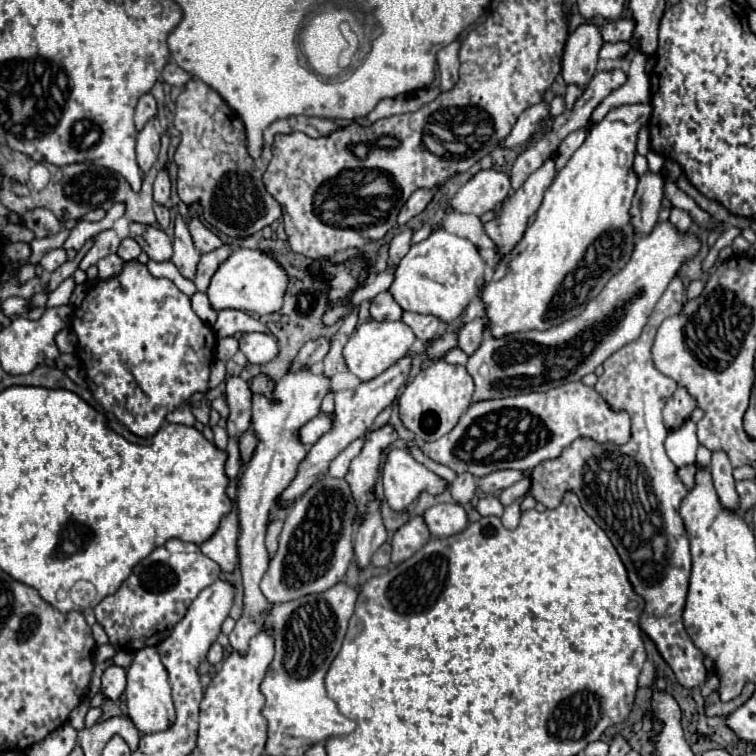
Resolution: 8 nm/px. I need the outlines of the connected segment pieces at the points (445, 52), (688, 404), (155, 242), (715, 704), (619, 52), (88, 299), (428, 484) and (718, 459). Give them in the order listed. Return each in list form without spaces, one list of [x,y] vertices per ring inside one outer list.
[[[459,41],[449,43],[437,53],[437,65],[439,65],[439,81],[441,81],[441,91],[451,89],[457,83],[457,71],[459,71]]]
[[[679,387],[663,409],[663,421],[669,429],[677,429],[679,425],[683,425],[689,419],[689,413],[693,409],[695,409],[695,399],[685,389]]]
[[[131,223],[129,225],[131,231],[131,239],[135,239],[141,249],[149,255],[149,259],[153,261],[169,261],[173,247],[169,237],[165,235],[165,231],[151,227],[151,225],[143,225],[143,223]]]
[[[711,693],[705,699],[705,715],[707,717],[715,717],[715,715],[723,715],[725,717],[729,711],[731,711],[731,703],[721,703],[717,693]]]
[[[621,41],[621,43],[605,43],[601,47],[601,59],[623,59],[629,53],[631,45]]]
[[[129,261],[117,275],[97,281],[91,291],[87,291],[79,311],[75,311],[75,321],[71,325],[79,339],[77,357],[89,379],[93,397],[139,437],[155,435],[167,413],[187,403],[191,395],[209,389],[209,367],[215,359],[211,327],[193,313],[189,297],[185,297],[173,281],[153,277],[139,261]]]
[[[391,449],[383,465],[385,499],[393,511],[405,511],[421,493],[441,495],[447,481],[415,461],[405,449]]]
[[[715,453],[709,469],[711,469],[711,475],[713,475],[713,485],[715,485],[721,507],[725,507],[729,511],[739,511],[739,495],[735,491],[733,467],[731,467],[727,455]]]

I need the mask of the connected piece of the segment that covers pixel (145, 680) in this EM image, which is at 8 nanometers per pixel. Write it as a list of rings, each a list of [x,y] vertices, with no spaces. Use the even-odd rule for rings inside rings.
[[[145,647],[135,653],[131,667],[127,669],[127,689],[125,699],[129,707],[129,719],[141,735],[151,735],[157,731],[167,731],[175,723],[175,707],[171,701],[171,685],[167,681],[167,671],[159,661],[155,647]]]

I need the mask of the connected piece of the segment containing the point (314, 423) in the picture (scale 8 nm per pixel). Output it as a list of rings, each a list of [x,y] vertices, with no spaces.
[[[319,413],[315,419],[311,419],[309,423],[305,423],[301,429],[299,429],[299,441],[303,443],[303,445],[307,445],[307,447],[311,447],[311,445],[315,445],[327,431],[329,431],[329,417],[327,415],[323,415],[323,413]]]

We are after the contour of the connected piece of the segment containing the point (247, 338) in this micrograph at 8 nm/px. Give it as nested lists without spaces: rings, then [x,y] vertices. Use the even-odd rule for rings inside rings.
[[[245,333],[239,339],[239,349],[245,353],[249,363],[267,363],[277,355],[277,341],[267,333]]]

